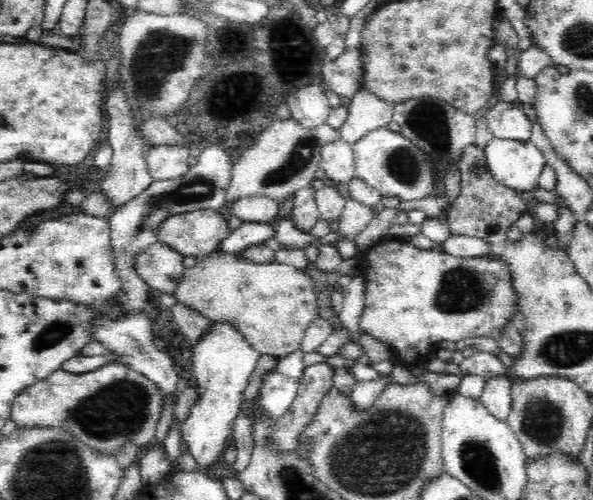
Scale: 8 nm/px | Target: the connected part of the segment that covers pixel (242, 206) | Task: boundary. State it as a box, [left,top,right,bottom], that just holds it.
[231,196,281,223]

